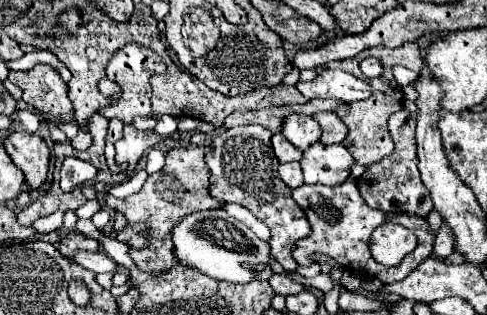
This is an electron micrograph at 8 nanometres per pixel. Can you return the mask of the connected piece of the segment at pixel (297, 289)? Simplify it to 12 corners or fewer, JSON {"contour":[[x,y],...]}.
{"contour":[[272,275],[270,285],[276,295],[298,295],[304,291],[290,277]]}

